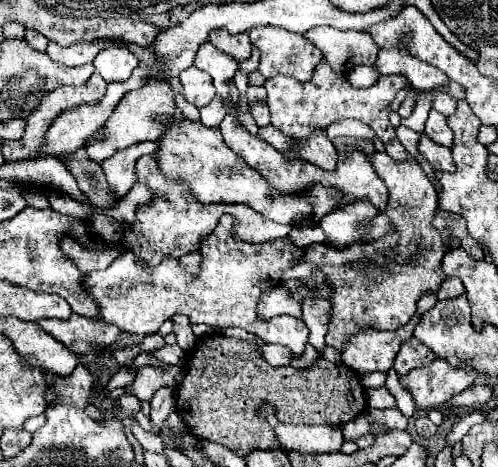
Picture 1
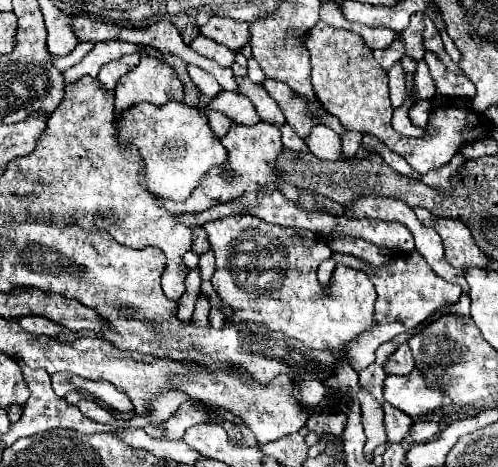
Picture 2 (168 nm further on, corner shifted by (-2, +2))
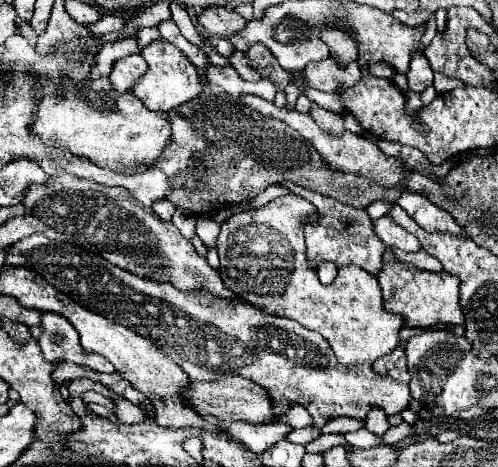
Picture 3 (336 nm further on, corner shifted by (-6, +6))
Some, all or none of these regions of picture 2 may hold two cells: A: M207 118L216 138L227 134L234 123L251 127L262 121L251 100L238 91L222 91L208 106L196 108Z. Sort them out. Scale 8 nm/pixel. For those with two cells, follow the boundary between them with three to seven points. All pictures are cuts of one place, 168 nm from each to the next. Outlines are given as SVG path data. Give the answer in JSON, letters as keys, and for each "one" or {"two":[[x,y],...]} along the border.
{"A":{"two":[[207,107],[221,112],[233,123]]}}

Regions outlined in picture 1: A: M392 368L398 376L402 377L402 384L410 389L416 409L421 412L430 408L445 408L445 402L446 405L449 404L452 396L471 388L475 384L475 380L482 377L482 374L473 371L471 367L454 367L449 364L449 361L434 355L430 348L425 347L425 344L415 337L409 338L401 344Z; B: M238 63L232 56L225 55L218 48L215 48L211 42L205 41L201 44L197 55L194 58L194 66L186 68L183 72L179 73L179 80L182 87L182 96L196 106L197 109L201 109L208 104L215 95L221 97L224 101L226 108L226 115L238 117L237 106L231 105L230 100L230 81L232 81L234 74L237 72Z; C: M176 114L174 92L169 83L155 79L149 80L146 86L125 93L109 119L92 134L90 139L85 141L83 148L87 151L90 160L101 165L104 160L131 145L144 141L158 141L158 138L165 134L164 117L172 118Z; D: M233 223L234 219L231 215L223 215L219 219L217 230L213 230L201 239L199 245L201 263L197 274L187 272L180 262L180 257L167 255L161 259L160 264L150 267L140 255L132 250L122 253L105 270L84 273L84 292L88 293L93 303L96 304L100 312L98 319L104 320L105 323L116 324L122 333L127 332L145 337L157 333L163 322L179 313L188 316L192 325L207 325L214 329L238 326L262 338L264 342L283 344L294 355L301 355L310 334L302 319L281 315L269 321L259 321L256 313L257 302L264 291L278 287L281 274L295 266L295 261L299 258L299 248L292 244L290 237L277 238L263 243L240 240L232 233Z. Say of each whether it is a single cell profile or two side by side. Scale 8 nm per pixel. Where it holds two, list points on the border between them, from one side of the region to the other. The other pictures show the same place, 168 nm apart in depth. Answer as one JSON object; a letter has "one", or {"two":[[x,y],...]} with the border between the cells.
{"A":{"two":[[437,357],[429,363],[410,369],[402,377]]},"B":{"two":[[194,66],[202,69],[210,77],[216,94]]},"C":"one","D":"one"}

